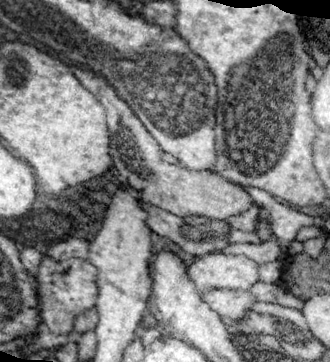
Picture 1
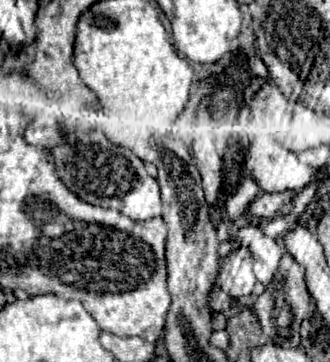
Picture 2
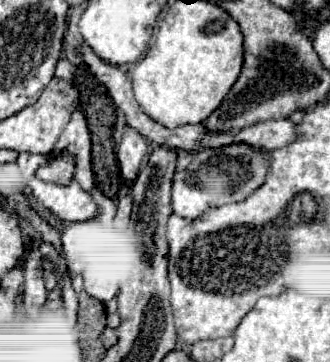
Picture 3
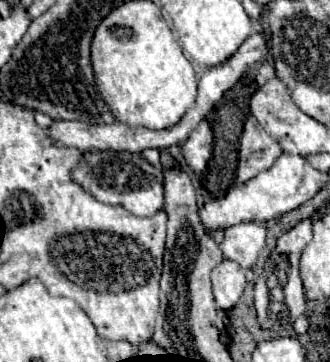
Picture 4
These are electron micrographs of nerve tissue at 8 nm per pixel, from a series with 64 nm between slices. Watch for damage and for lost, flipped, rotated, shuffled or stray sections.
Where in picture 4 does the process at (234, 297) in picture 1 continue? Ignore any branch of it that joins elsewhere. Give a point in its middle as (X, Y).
(244, 242)

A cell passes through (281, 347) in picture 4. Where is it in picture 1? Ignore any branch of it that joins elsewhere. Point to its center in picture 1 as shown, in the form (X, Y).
(328, 317)

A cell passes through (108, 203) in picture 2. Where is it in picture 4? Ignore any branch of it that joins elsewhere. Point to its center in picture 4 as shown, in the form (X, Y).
(124, 179)

